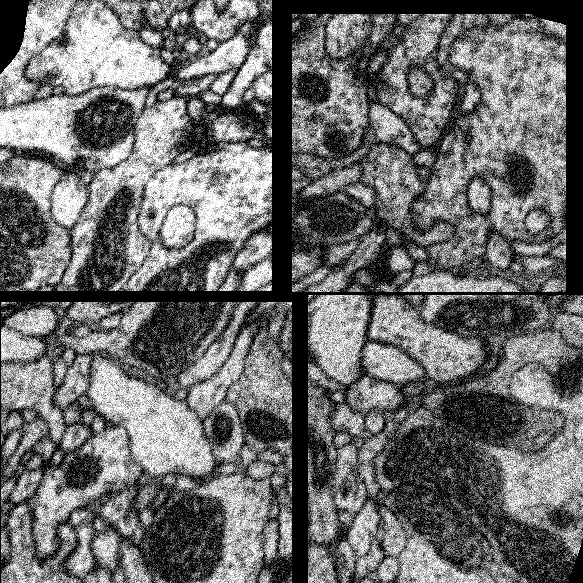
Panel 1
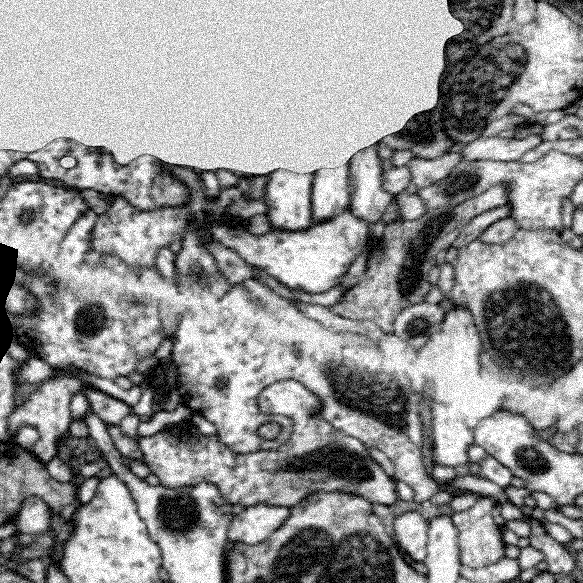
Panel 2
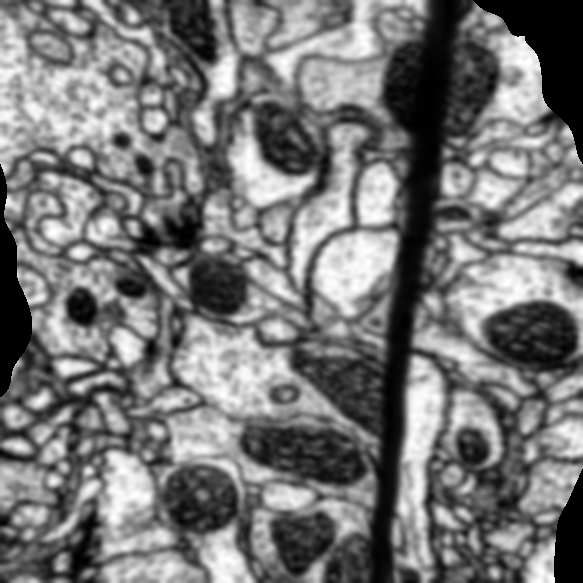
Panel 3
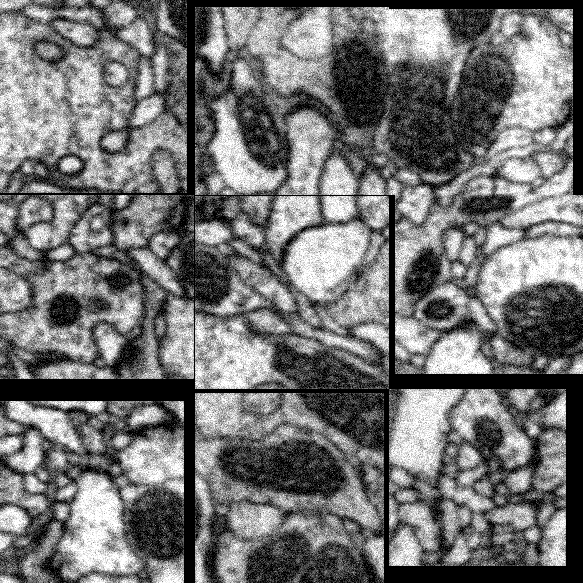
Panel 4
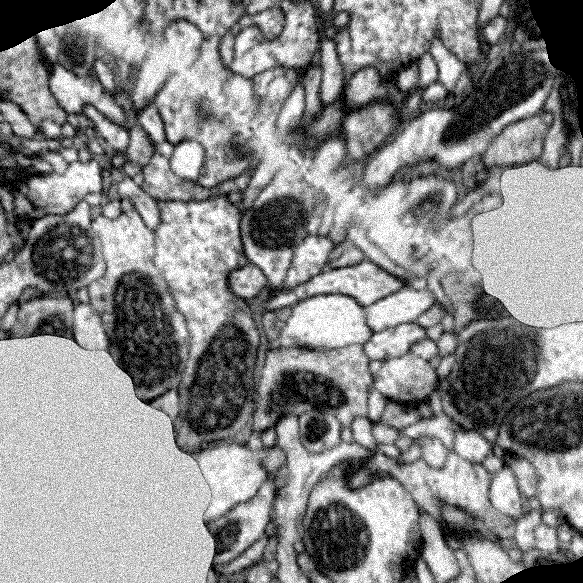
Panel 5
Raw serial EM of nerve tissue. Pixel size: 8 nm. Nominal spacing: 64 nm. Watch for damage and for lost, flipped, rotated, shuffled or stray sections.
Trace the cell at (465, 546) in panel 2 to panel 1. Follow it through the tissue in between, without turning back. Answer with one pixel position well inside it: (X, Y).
(19, 385)

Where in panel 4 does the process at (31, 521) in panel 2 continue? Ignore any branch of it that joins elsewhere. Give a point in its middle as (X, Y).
(8, 519)

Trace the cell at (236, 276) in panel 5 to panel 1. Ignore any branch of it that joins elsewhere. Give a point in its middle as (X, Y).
(259, 245)

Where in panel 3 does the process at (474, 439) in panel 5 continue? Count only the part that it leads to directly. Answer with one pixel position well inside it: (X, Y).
(456, 176)

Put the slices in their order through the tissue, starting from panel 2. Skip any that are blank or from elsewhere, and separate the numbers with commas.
2, 1, 4, 3, 5

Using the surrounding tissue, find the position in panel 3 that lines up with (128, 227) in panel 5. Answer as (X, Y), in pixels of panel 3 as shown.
(186, 426)

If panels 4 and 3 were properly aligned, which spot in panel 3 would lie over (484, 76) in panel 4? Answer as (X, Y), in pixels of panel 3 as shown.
(461, 67)

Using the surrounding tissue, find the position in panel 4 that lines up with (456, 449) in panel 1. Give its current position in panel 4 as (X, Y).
(393, 99)

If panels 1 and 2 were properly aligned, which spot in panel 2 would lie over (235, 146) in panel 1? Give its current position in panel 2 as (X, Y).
(182, 380)

